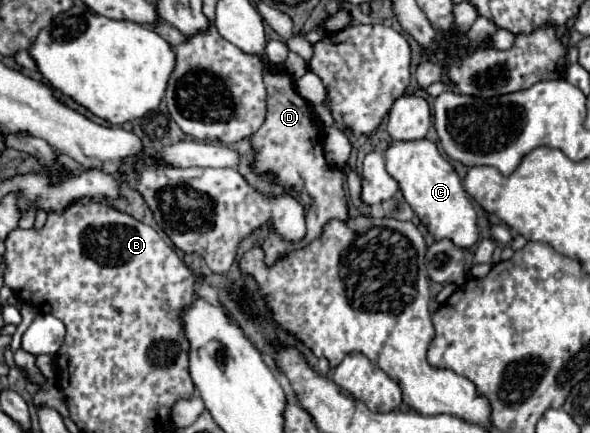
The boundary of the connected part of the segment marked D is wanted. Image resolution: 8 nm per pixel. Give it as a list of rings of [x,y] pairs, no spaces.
[[[265,69],[265,87],[267,87],[267,119],[265,123],[251,135],[251,149],[253,149],[253,171],[257,175],[263,175],[263,167],[269,169],[269,163],[273,159],[285,159],[285,155],[293,157],[293,163],[301,175],[303,189],[309,195],[311,203],[305,203],[307,215],[307,235],[301,241],[285,241],[281,239],[273,229],[263,241],[265,261],[267,265],[273,265],[275,259],[291,249],[303,247],[319,237],[323,225],[329,219],[347,219],[347,197],[343,191],[343,177],[345,173],[327,163],[325,151],[323,151],[323,129],[313,119],[313,107],[295,91],[293,79],[287,73],[279,73],[275,69]]]

